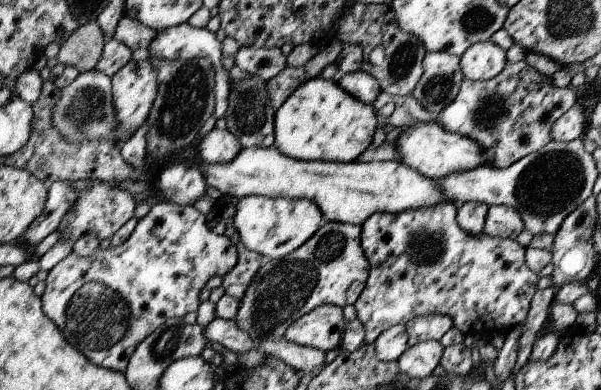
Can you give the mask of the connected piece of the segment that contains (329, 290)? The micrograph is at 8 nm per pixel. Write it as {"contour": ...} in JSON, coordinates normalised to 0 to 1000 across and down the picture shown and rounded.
{"contour":[[[539,569],[529,592],[496,638],[464,667],[444,664],[419,713],[389,823],[416,859],[423,890],[449,867],[469,872],[476,846],[499,810],[534,782],[557,782],[569,792],[591,782],[614,708],[614,674],[601,636],[601,582],[572,569]]]}

